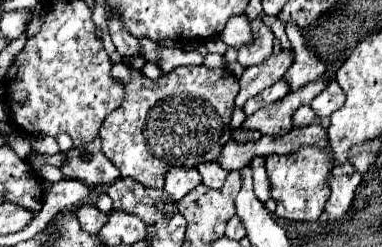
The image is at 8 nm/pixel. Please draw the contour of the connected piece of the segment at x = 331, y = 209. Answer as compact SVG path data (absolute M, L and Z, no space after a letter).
M353 173L351 177L331 177L329 179L331 197L325 205L325 211L331 221L339 221L351 209L353 195L355 195L359 181L361 181L361 177L357 173Z

